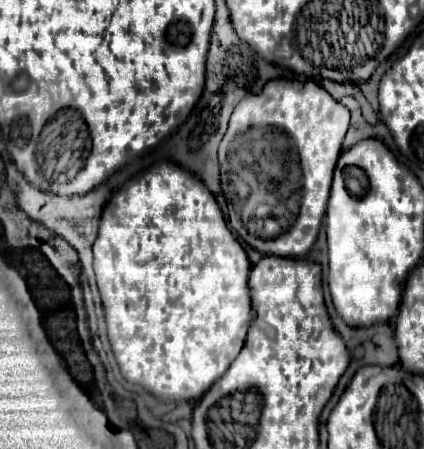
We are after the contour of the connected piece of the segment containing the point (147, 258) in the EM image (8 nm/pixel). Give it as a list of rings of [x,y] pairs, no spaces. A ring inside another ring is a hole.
[[[162,162],[162,164],[154,166],[152,170],[130,178],[122,188],[118,188],[110,196],[110,200],[102,212],[98,238],[94,242],[94,272],[96,272],[96,282],[98,282],[98,290],[100,290],[102,304],[104,304],[108,338],[110,338],[112,352],[116,356],[122,376],[128,382],[148,388],[148,392],[152,392],[160,400],[198,400],[198,398],[202,398],[202,394],[228,370],[228,366],[240,354],[246,334],[248,334],[248,328],[252,326],[252,322],[256,318],[256,312],[252,308],[252,298],[250,298],[250,286],[248,286],[251,268],[247,253],[238,244],[238,240],[234,238],[234,234],[228,230],[228,226],[224,222],[224,216],[222,216],[222,210],[220,210],[216,198],[212,196],[212,192],[204,186],[204,182],[198,176],[190,174],[188,170],[180,168],[174,162]],[[146,302],[154,302],[154,318],[134,318],[134,314],[138,314],[138,310],[146,310]]]

